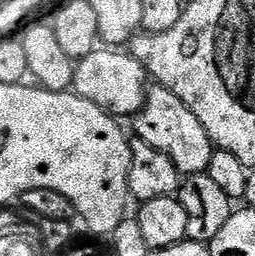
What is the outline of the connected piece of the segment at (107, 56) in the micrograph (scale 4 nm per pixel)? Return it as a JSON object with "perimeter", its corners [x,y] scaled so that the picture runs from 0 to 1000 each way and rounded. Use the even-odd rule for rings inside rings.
{"perimeter":[[[392,180],[373,203],[294,238],[294,254],[298,285],[282,309],[282,344],[298,371],[318,375],[325,391],[369,398],[400,434],[431,438],[459,461],[518,461],[545,438],[588,340],[588,301],[522,227],[514,199]]]}

